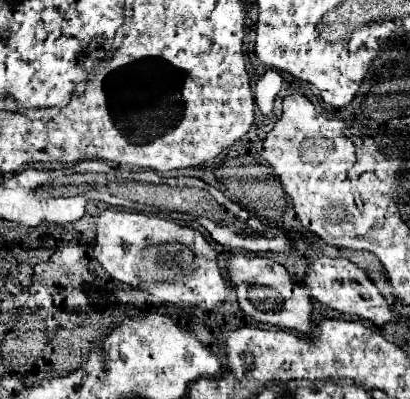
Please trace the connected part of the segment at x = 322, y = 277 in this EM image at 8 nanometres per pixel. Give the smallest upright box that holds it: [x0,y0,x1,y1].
[305,256,393,326]

